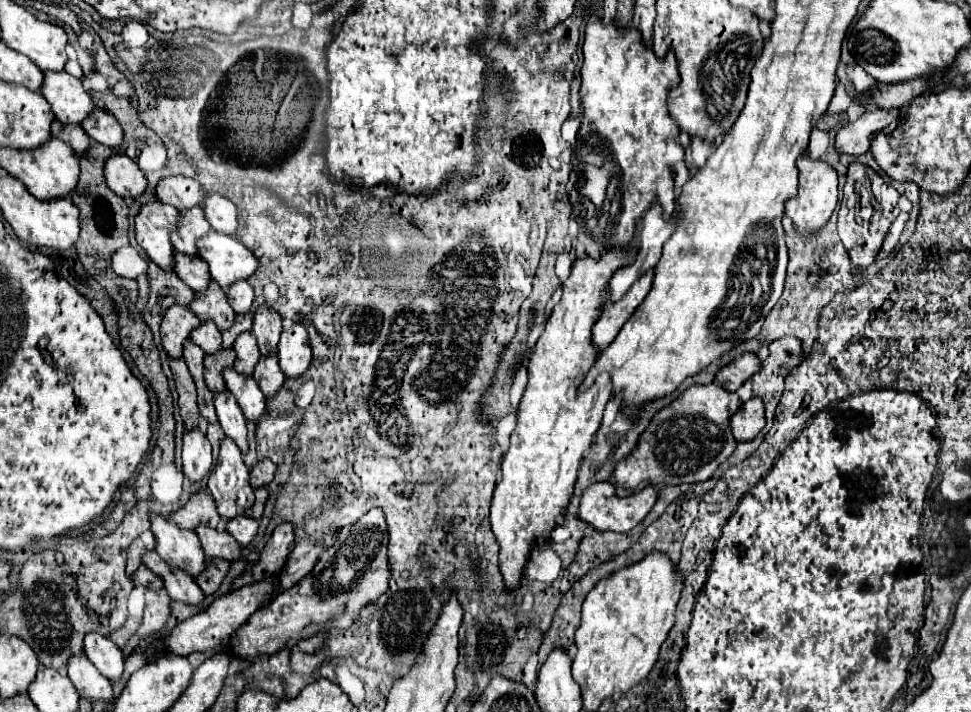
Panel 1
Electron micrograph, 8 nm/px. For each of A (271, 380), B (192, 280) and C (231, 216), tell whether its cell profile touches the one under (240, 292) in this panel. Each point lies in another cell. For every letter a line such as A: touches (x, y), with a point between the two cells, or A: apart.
A: apart
B: apart
C: apart

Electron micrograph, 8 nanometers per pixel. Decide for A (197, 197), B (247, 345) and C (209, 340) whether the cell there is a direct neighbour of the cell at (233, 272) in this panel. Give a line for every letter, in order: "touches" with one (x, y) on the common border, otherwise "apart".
A: apart
B: apart
C: apart

